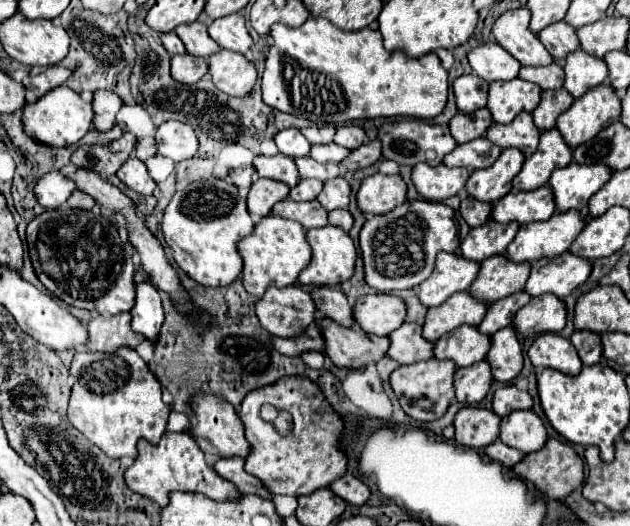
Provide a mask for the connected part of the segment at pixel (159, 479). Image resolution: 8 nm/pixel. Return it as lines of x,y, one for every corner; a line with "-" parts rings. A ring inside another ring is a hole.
165,432
157,446
147,444
145,440
139,440
137,448
139,448
139,456
135,458
133,466
127,468
125,472
127,486
141,496
151,498
161,508
169,504
169,494
175,490
201,492
213,500
239,500
241,498
239,490
231,482
217,476
217,472
205,462
201,448
193,442
189,432
177,432
177,434

